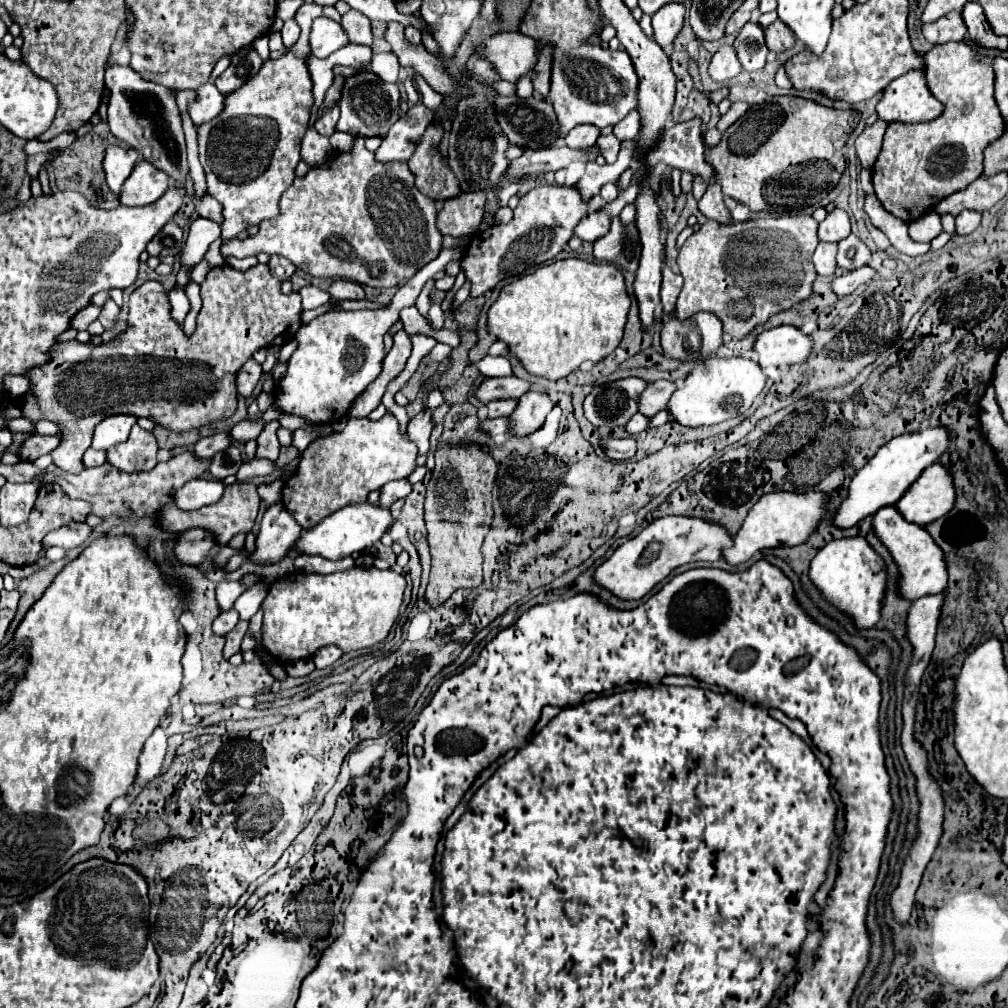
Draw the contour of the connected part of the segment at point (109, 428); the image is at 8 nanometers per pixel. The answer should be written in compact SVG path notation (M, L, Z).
M116 414L108 416L94 428L94 448L108 450L110 446L116 446L124 440L128 440L130 428L136 424L136 416L128 414Z

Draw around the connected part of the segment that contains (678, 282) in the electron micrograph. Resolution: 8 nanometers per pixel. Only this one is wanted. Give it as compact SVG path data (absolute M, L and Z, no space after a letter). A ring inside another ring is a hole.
M664 262L664 266L662 266L662 288L660 288L660 298L662 298L664 312L674 310L680 290L682 290L682 278L678 274L674 274Z

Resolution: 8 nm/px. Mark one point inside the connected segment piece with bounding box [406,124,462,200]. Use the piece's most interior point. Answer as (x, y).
(432, 176)

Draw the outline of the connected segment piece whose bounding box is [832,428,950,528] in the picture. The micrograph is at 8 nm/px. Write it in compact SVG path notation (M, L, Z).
M928 428L920 434L904 434L888 444L884 444L874 458L868 460L868 464L858 470L848 486L848 496L842 500L840 508L832 516L832 524L836 528L852 528L866 516L878 512L884 506L894 506L896 500L908 490L912 480L920 476L924 468L934 464L948 448L950 444L950 434L946 428Z

